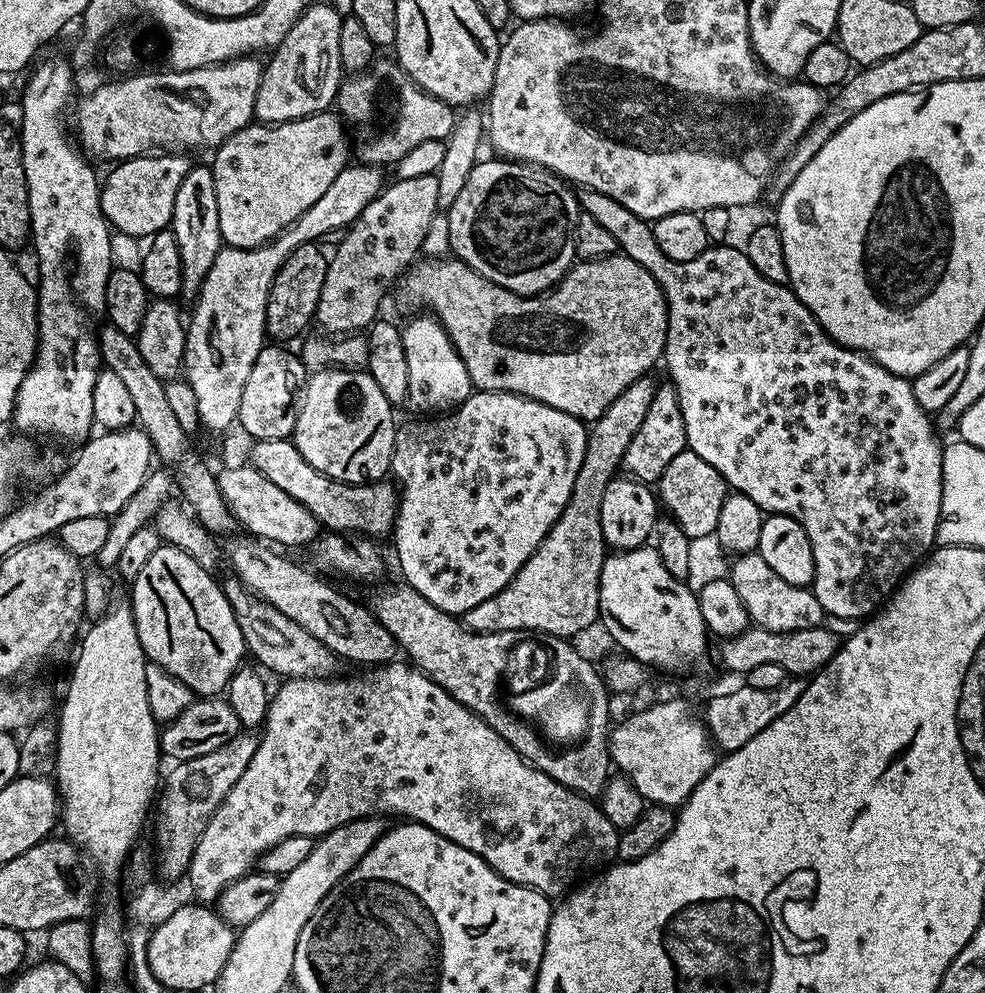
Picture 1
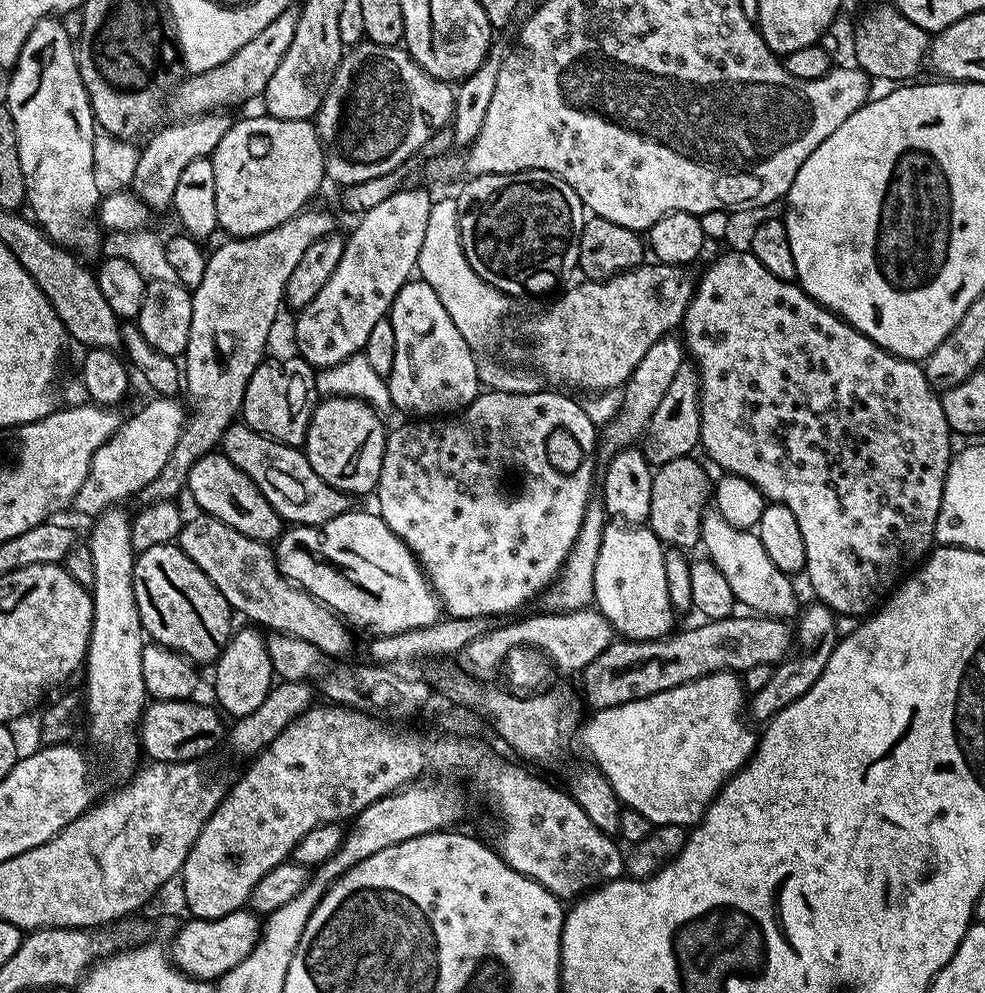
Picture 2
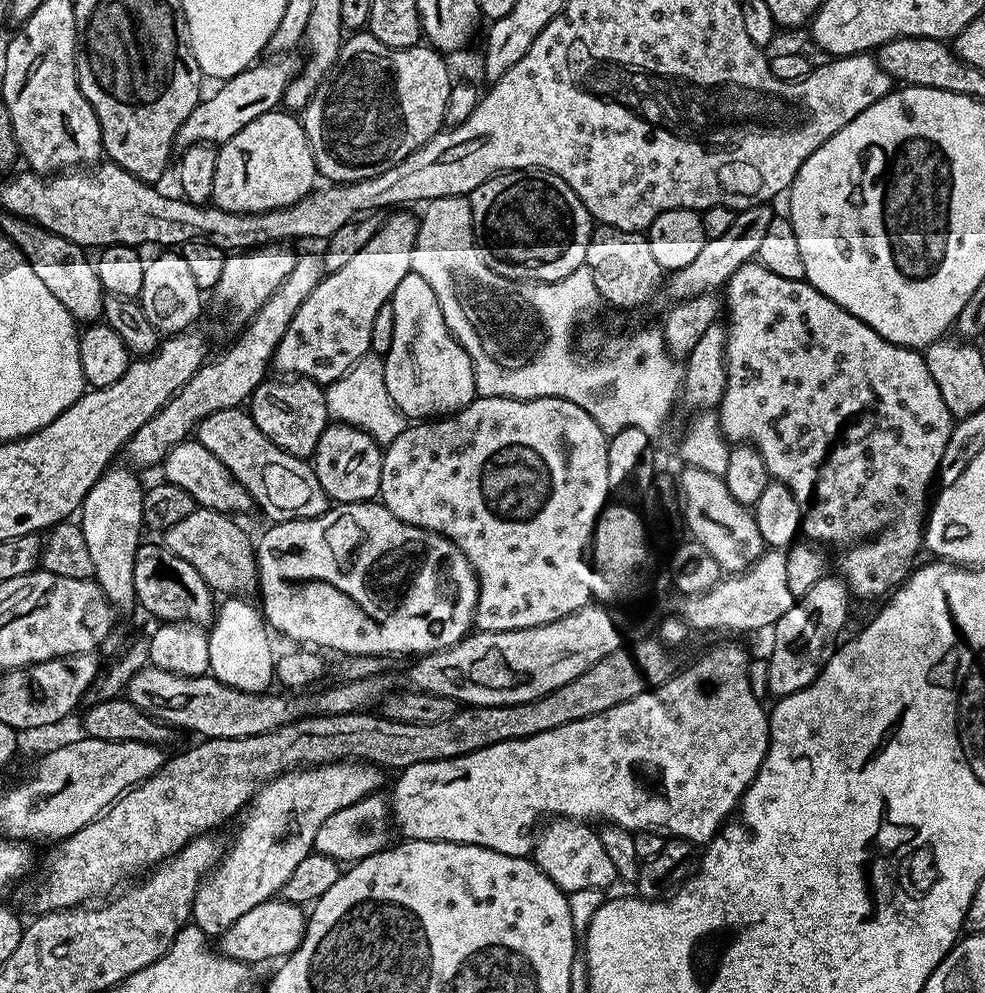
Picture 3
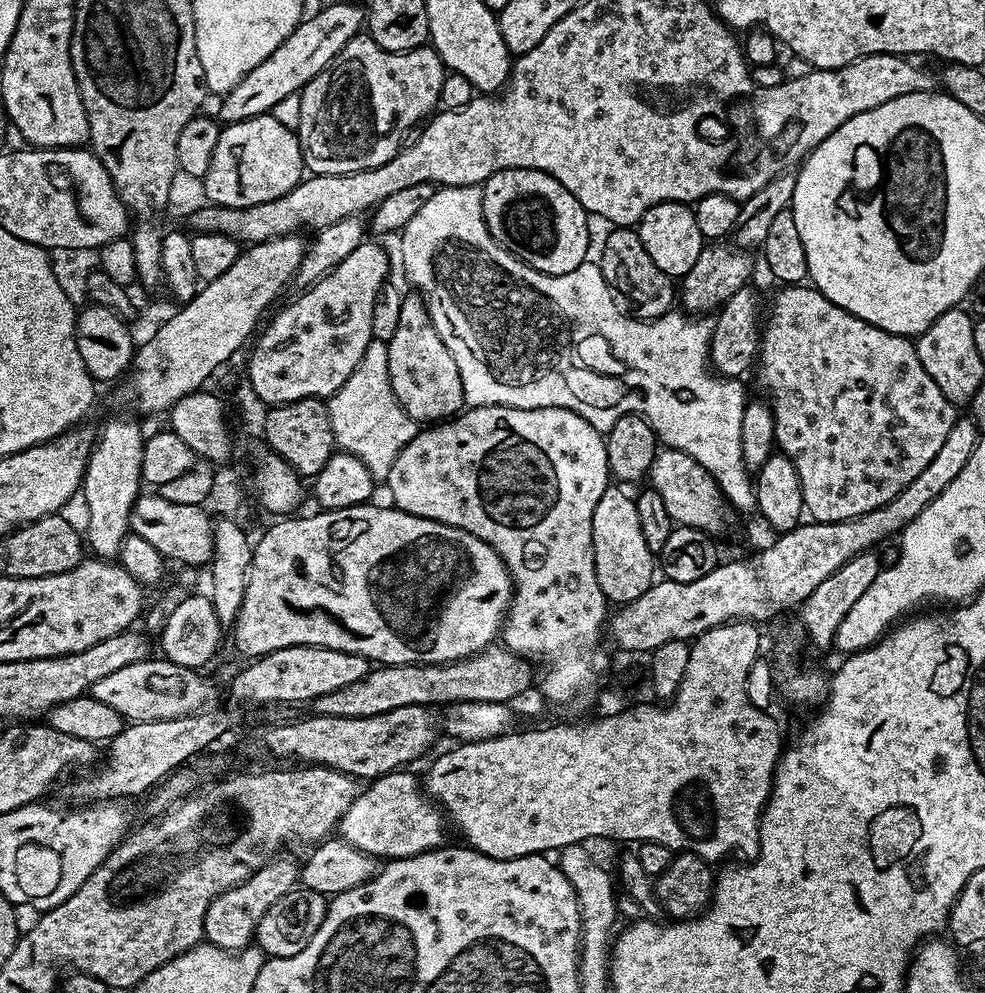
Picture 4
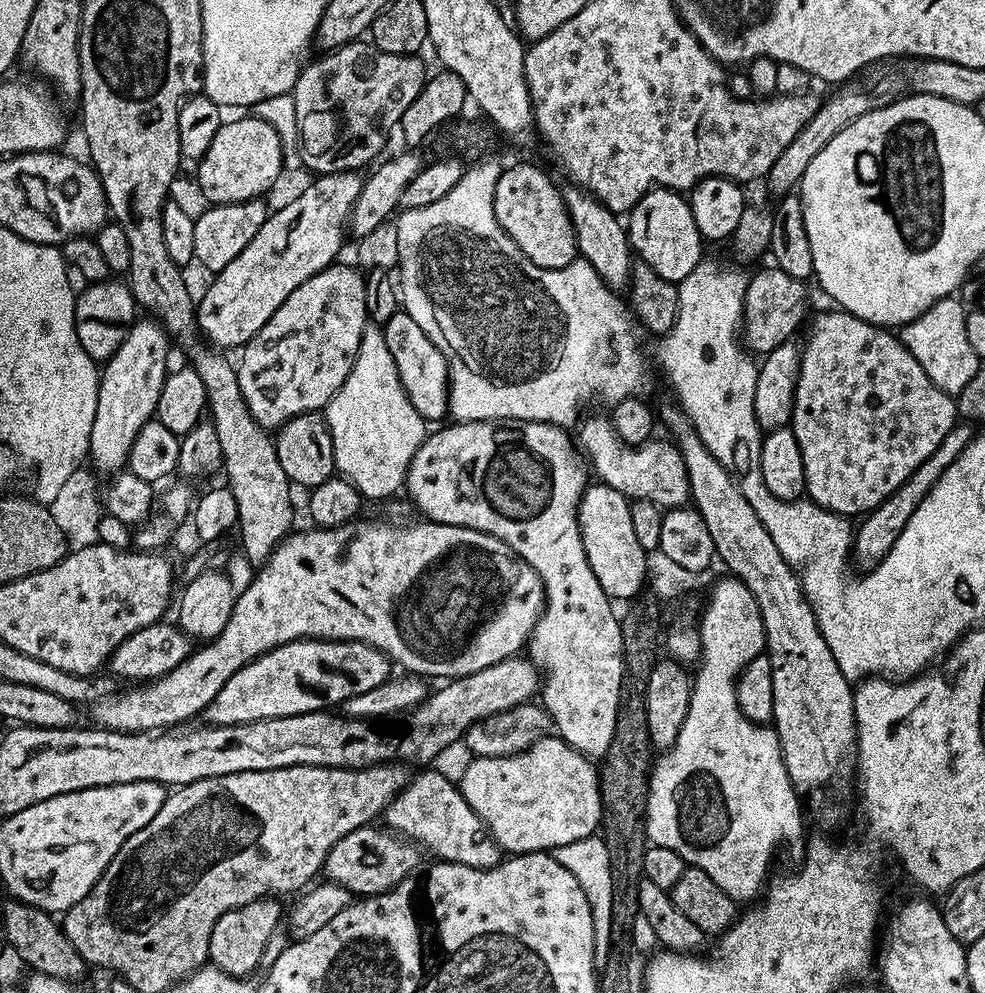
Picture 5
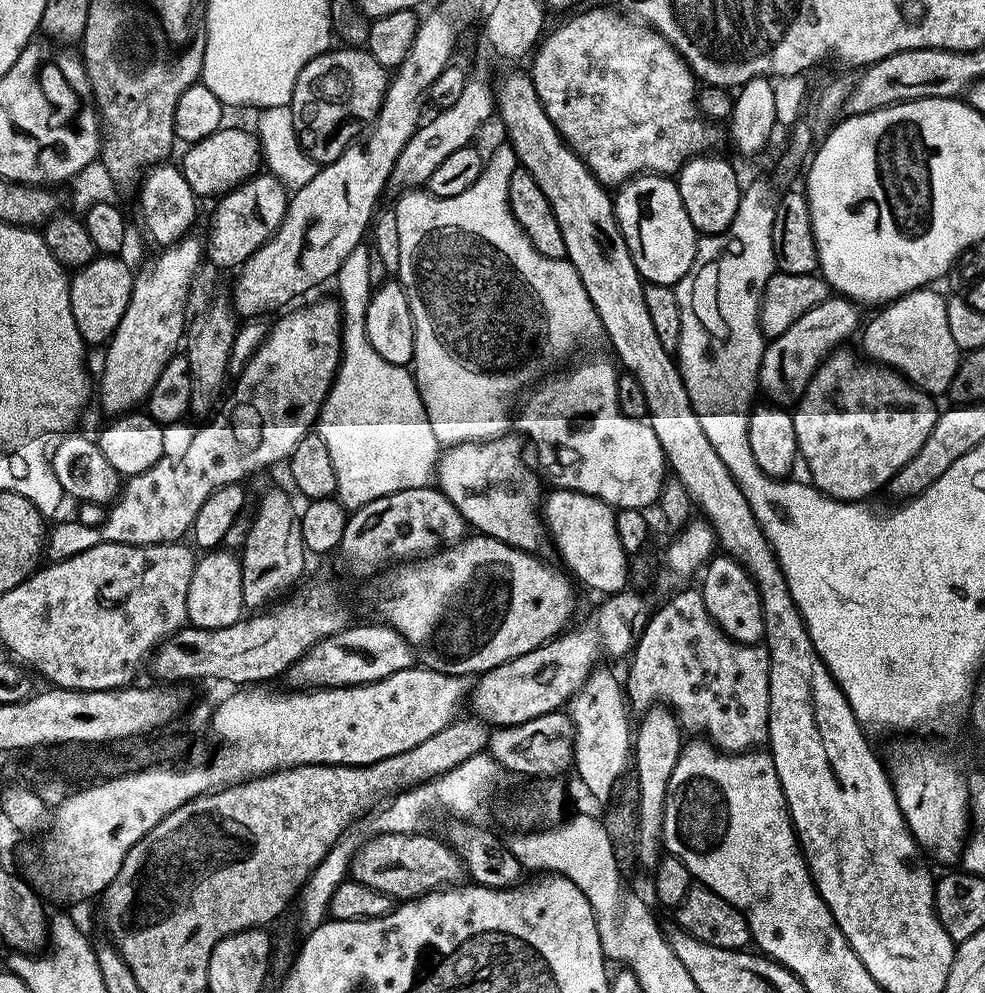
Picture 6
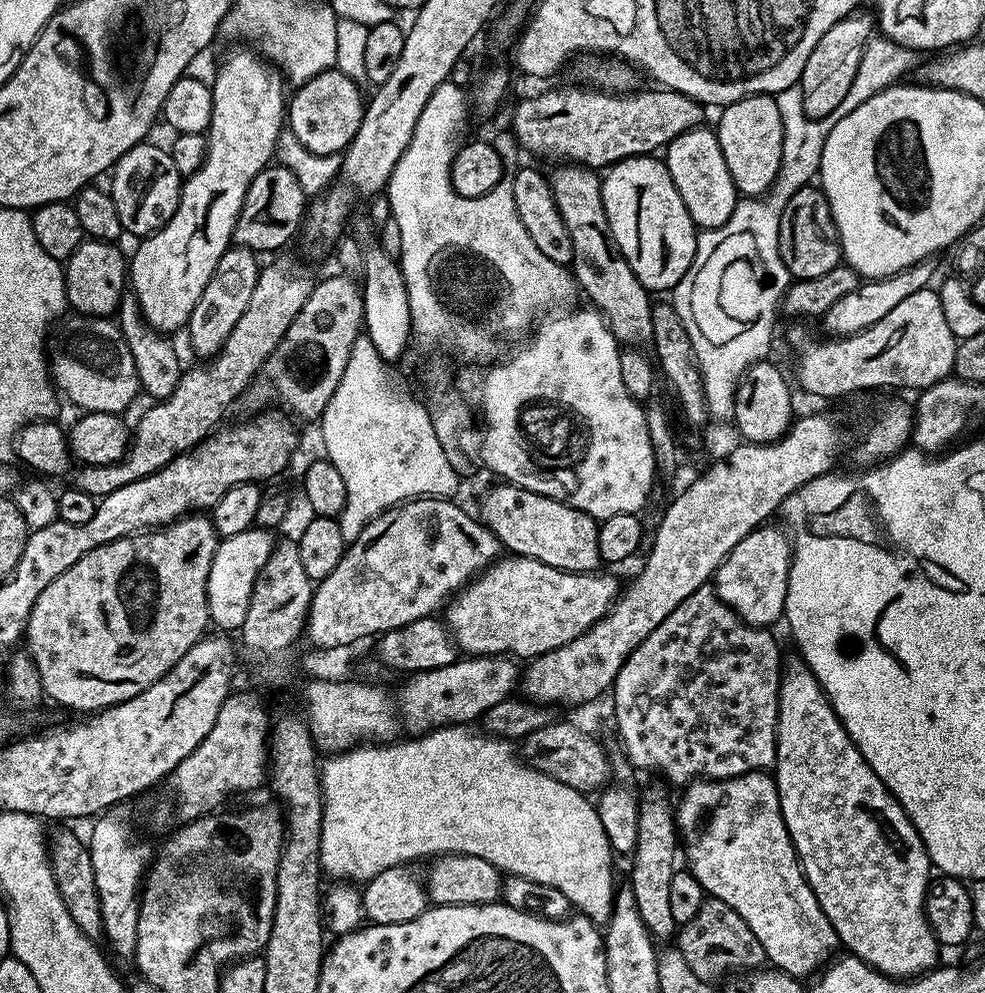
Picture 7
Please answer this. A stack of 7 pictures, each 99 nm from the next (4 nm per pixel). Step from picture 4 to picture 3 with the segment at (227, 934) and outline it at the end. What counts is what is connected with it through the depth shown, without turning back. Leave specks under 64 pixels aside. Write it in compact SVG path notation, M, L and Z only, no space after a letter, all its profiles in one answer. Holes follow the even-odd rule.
M337 762L335 764L318 764L305 766L299 770L284 772L273 780L262 784L250 803L243 809L239 817L240 829L236 832L236 841L232 849L221 855L211 873L200 882L200 889L194 894L191 923L204 931L208 938L219 938L242 914L254 910L262 902L273 899L283 889L286 878L298 870L298 862L302 858L313 855L314 834L318 834L318 826L345 806L354 806L362 798L379 793L380 783L385 773L376 765L367 762Z

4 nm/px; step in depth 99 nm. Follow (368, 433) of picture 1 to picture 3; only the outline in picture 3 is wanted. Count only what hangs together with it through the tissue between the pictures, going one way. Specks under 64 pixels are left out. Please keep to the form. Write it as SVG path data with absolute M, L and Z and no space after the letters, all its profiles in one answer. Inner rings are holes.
M329 423L327 430L318 438L314 467L322 490L326 490L329 501L336 504L363 504L379 497L380 479L384 453L381 445L370 434L349 424Z

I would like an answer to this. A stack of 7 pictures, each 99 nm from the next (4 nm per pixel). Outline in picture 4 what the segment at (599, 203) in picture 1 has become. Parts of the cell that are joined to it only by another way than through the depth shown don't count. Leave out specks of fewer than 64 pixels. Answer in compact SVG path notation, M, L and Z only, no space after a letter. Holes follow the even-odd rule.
M794 284L779 289L781 292L772 300L772 305L767 305L766 315L762 320L762 331L760 334L760 351L758 363L755 365L756 380L764 387L763 395L767 397L772 405L774 414L774 434L776 435L775 447L790 462L794 462L794 470L798 470L800 489L804 499L804 511L815 523L833 524L839 520L853 520L856 516L866 514L870 510L878 510L878 506L889 504L938 454L946 434L950 434L950 426L958 419L957 405L952 404L942 390L938 390L938 382L926 374L926 366L918 362L915 343L909 337L890 334L854 314L850 314L830 298L821 294L815 286Z

